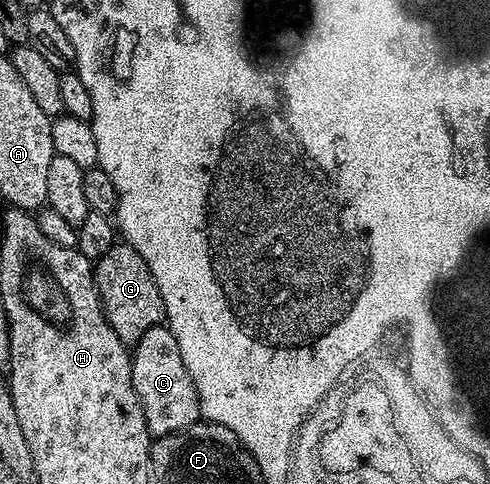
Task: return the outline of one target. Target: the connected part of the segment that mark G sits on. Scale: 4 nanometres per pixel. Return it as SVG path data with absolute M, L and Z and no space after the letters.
M117 242L109 250L109 254L94 261L93 267L95 285L109 326L113 326L117 338L121 338L124 344L134 346L141 334L145 334L145 330L164 323L163 299L153 282L153 274L145 258L141 258L137 250L133 250L126 242Z

